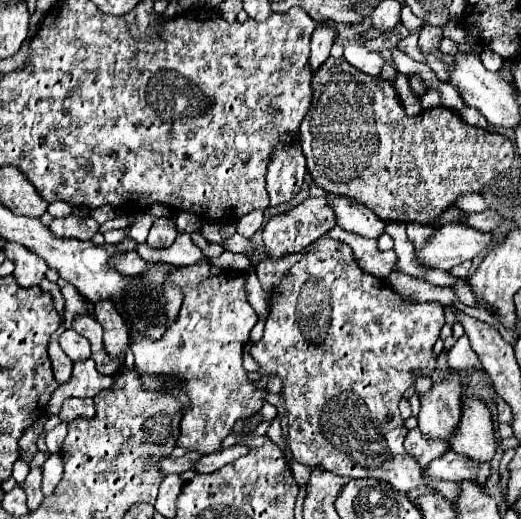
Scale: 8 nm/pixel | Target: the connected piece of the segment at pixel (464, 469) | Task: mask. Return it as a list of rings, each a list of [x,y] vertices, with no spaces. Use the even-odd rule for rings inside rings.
[[[450,450],[440,458],[434,458],[424,468],[424,474],[432,480],[476,480],[478,484],[484,484],[490,474],[490,464],[472,464],[466,456],[460,456]]]

